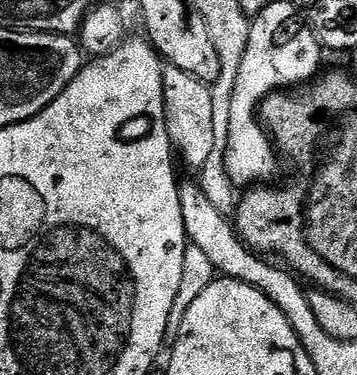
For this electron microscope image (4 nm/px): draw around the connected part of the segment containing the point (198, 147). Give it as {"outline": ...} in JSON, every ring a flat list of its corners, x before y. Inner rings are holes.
{"outline":[[164,65,163,67,163,112,167,124,167,134,171,137,177,158,191,169,198,171,199,167,209,160,209,152,213,152,213,96,208,83,197,80,197,76,189,76,182,68]]}

